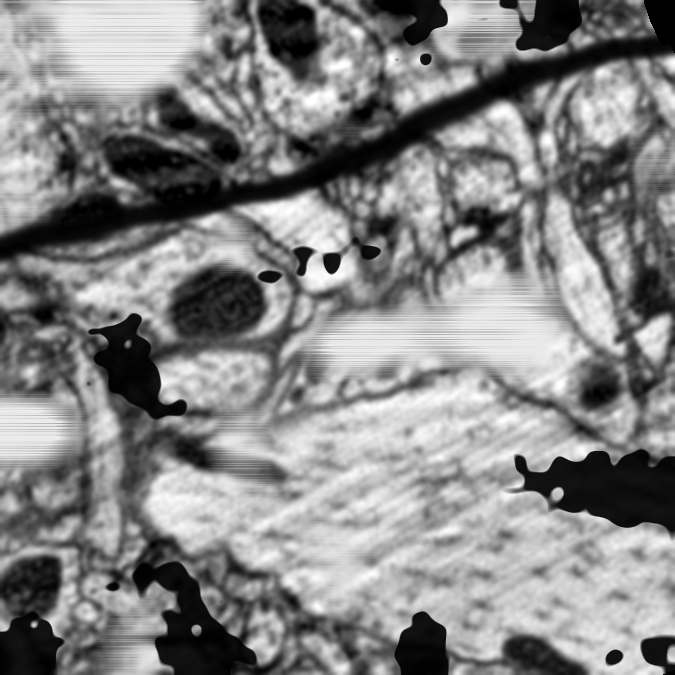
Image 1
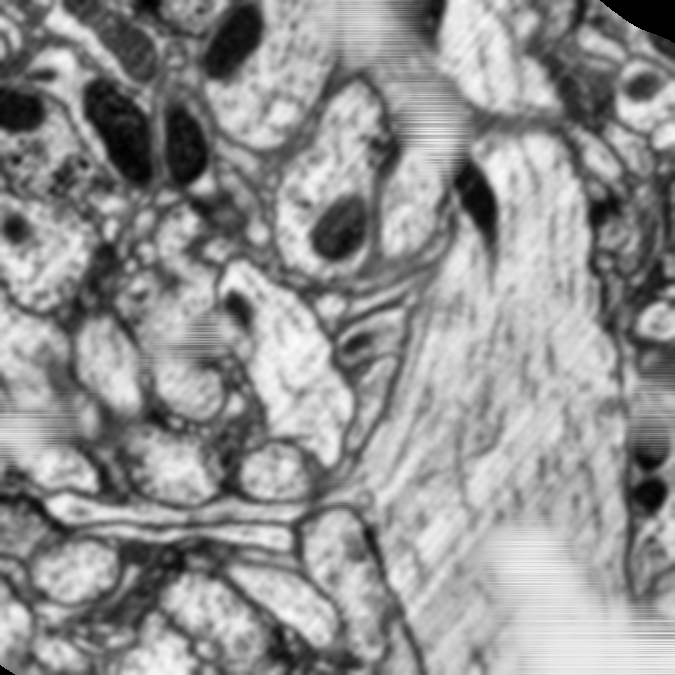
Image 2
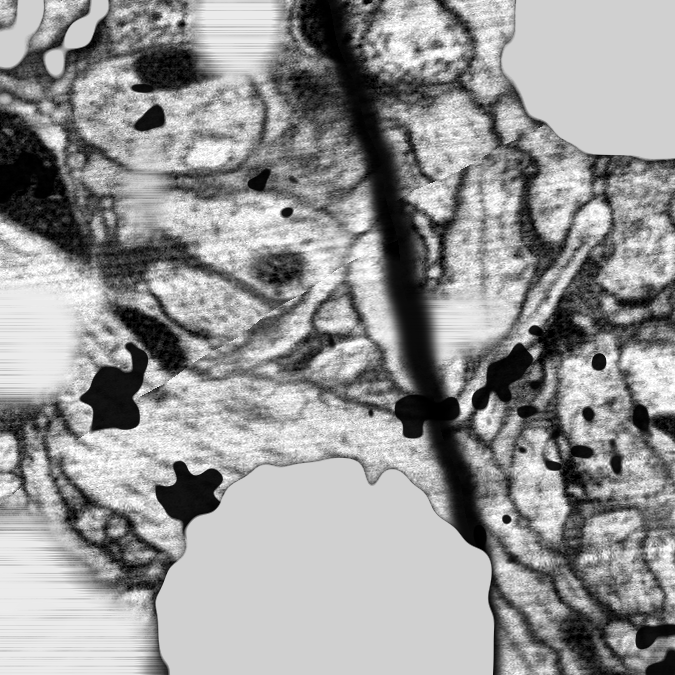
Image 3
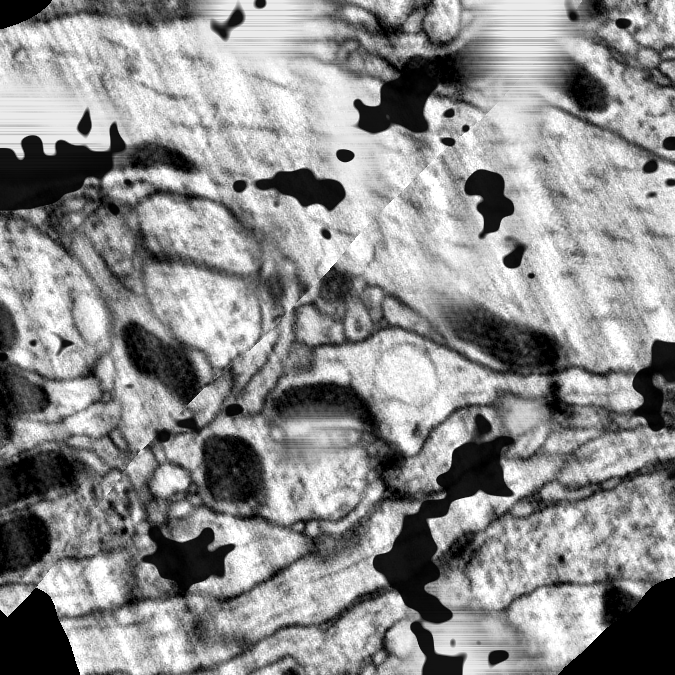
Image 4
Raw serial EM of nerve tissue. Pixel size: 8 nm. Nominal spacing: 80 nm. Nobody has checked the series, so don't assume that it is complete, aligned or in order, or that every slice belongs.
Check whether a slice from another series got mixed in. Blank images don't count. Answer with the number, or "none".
none

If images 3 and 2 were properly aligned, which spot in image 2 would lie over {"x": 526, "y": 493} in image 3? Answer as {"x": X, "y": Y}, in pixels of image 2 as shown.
{"x": 321, "y": 610}

